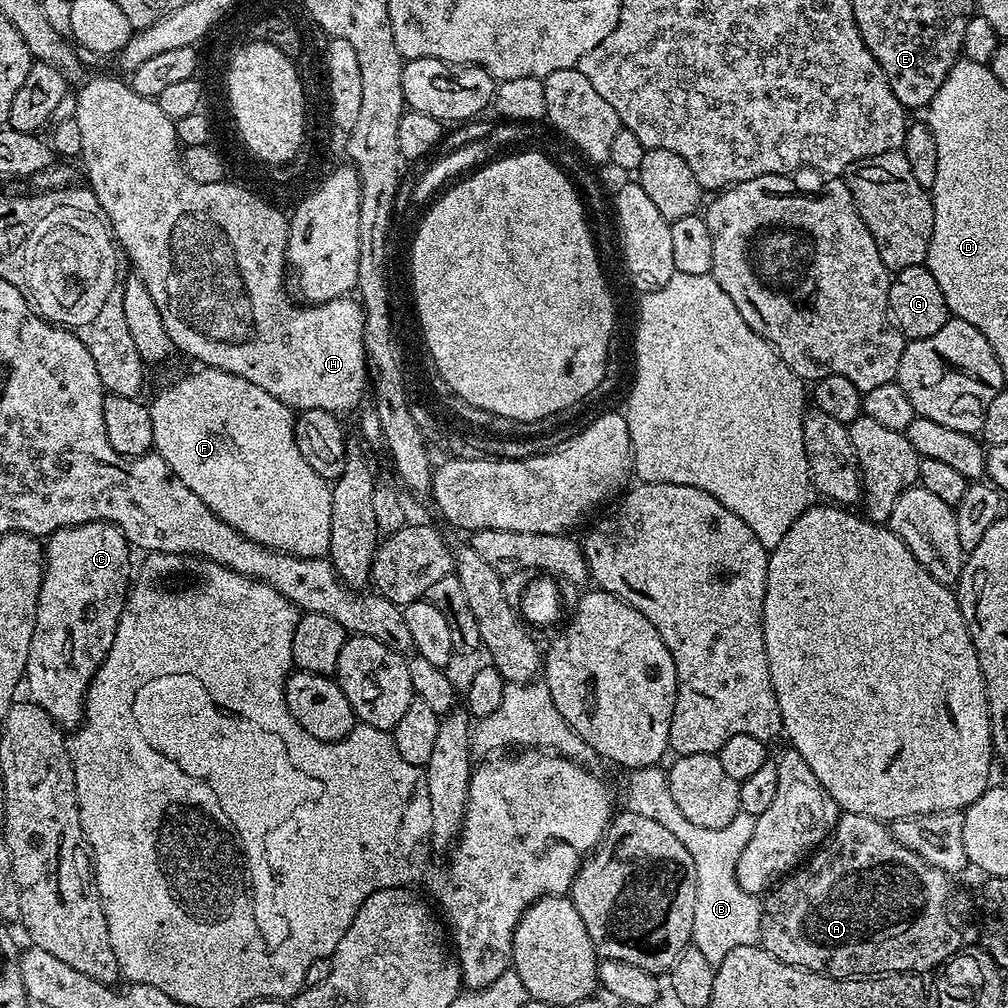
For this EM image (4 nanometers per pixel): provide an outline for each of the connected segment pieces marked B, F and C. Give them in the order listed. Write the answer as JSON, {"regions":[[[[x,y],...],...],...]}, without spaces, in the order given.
{"regions":[[[[663,767],[638,768],[629,771],[627,776],[623,807],[634,814],[642,814],[642,818],[651,818],[658,822],[658,826],[670,830],[670,834],[686,846],[690,858],[694,858],[696,901],[691,947],[702,950],[707,961],[717,965],[722,958],[726,958],[726,954],[730,954],[730,950],[738,950],[738,946],[759,945],[761,897],[744,892],[736,877],[738,858],[742,858],[742,850],[746,850],[750,834],[754,834],[756,817],[739,811],[734,820],[722,829],[694,826],[674,802],[668,774]]],[[[203,366],[197,367],[197,369],[197,372],[182,377],[177,384],[162,389],[153,400],[150,400],[148,409],[150,410],[150,422],[154,426],[153,449],[168,463],[170,470],[174,470],[174,474],[178,474],[178,478],[182,478],[182,482],[186,482],[186,486],[190,486],[190,490],[194,490],[194,494],[198,494],[198,498],[202,498],[202,502],[206,502],[206,506],[211,512],[216,514],[222,522],[232,526],[236,532],[240,532],[247,540],[253,540],[255,544],[261,544],[278,552],[286,552],[289,556],[323,557],[328,551],[331,538],[330,484],[309,466],[306,458],[302,458],[302,454],[298,450],[293,409],[278,402],[278,398],[274,398],[274,394],[266,394],[266,390],[262,390],[262,386],[254,386],[254,382],[246,382],[246,378],[238,378],[238,374],[230,374],[217,368]]],[[[99,520],[98,522],[86,522],[73,528],[63,528],[52,533],[47,537],[44,544],[44,577],[40,587],[40,597],[38,598],[38,610],[36,611],[36,625],[34,626],[34,638],[30,638],[30,654],[26,658],[26,670],[24,671],[24,680],[31,703],[42,706],[46,714],[55,720],[64,730],[75,730],[80,727],[80,721],[84,719],[84,696],[88,693],[90,682],[94,678],[96,671],[102,666],[102,662],[108,656],[114,642],[114,634],[118,630],[120,615],[124,609],[124,604],[128,601],[130,591],[130,580],[128,584],[128,575],[131,574],[132,568],[128,565],[128,552],[130,545],[128,539],[122,534],[122,530],[117,524],[107,524]]]]}

